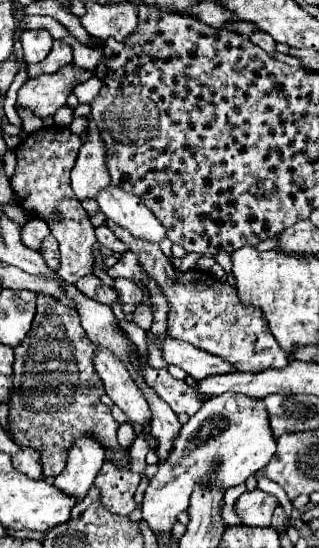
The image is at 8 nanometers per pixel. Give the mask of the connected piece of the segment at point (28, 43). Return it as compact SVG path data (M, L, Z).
M40 28L40 30L24 30L20 42L24 48L24 60L28 64L34 64L34 62L42 62L48 56L54 38L50 36L48 30Z

